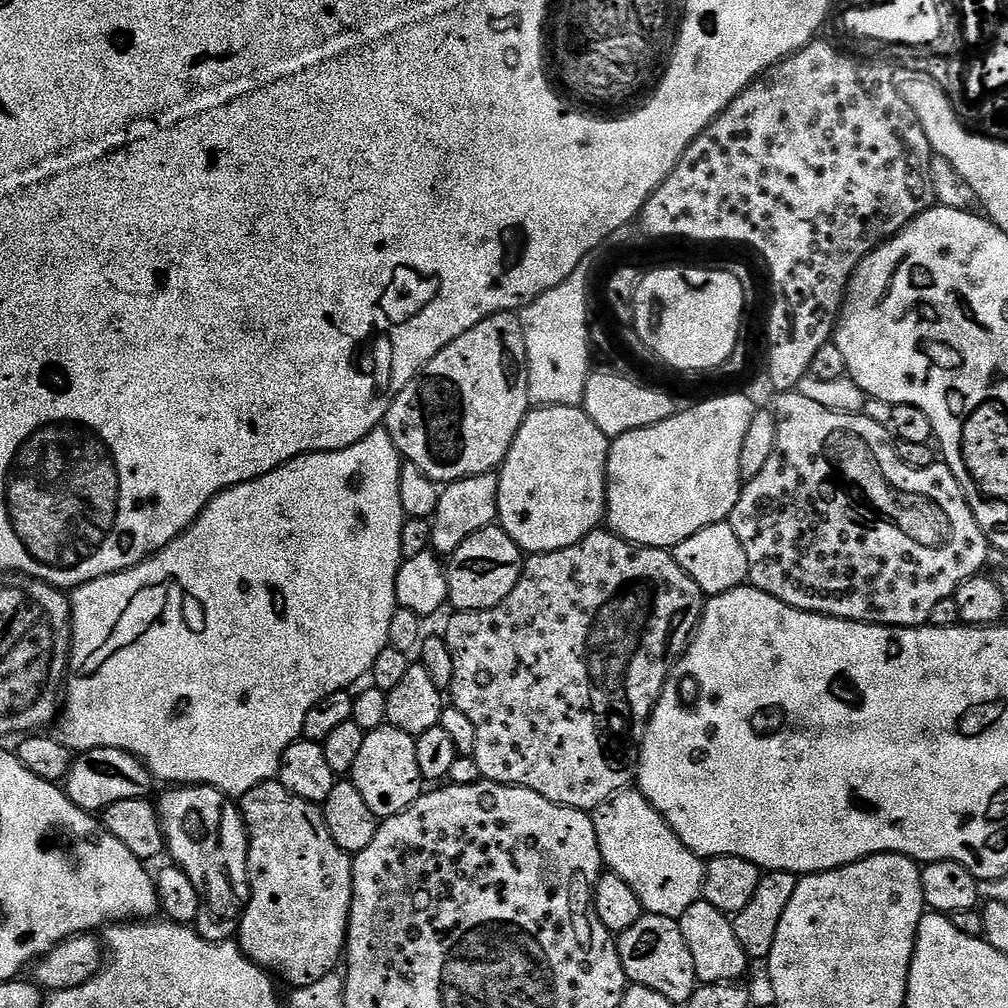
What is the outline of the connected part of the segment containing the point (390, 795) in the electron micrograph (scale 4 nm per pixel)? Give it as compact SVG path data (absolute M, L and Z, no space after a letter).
M385 723L384 727L376 728L367 733L362 742L362 751L350 773L350 779L354 786L358 786L366 806L374 810L377 821L388 820L394 814L402 814L425 791L426 782L418 770L418 752L416 750L416 737L398 730L393 724Z

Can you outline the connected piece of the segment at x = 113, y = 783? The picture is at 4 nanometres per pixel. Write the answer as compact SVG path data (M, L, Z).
M95 748L79 753L73 759L68 775L62 781L64 792L83 812L103 813L104 809L114 806L114 802L145 799L154 784L150 770L138 757L126 750Z

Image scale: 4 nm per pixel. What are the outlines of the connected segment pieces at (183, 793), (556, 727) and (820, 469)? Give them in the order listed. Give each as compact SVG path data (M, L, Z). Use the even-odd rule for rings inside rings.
M176 786L173 792L168 792L161 798L158 803L158 819L160 822L160 831L164 833L166 841L167 855L172 855L171 863L186 874L186 878L190 878L190 882L194 882L194 890L198 890L200 895L200 909L198 910L198 918L194 925L196 932L202 938L207 940L227 940L235 937L238 932L240 915L244 913L244 905L248 903L248 829L244 827L244 818L240 814L240 809L229 797L219 792L217 788L205 788L203 786Z
M597 530L586 534L586 538L582 538L577 544L569 548L563 548L557 552L537 552L529 555L524 561L524 573L518 578L518 586L514 586L514 590L510 590L510 594L506 594L506 598L498 606L494 606L490 610L478 610L477 612L453 611L451 613L452 617L448 620L448 625L442 629L442 635L445 642L448 643L448 649L450 650L450 658L454 658L454 676L450 689L450 704L451 707L462 710L462 714L466 714L466 718L470 718L470 722L474 722L474 738L476 741L474 742L472 759L478 762L478 770L481 777L495 784L509 784L515 788L534 790L534 794L542 794L542 798L546 798L550 802L561 804L567 808L576 808L580 812L587 813L602 807L617 792L625 791L635 781L636 761L640 759L640 741L644 738L644 727L648 725L648 720L652 716L654 706L664 689L664 683L668 680L670 671L670 660L668 664L668 643L672 640L673 646L680 649L687 645L688 641L692 639L692 634L696 630L701 616L704 615L705 603L706 597L698 586L698 582L694 582L694 578L690 578L690 574L686 574L686 570L682 570L682 566L678 566L675 555L669 549L644 548L641 544L631 544L628 540L623 540L621 536L617 536L611 530Z
M798 390L781 392L775 398L777 400L776 408L774 407L774 451L766 461L766 466L762 466L762 471L741 487L740 497L730 517L734 534L738 534L742 550L746 550L748 580L751 587L762 590L798 610L817 612L820 616L837 616L840 620L857 620L860 624L886 624L890 628L918 628L927 625L930 613L933 612L934 606L938 606L938 602L942 602L942 598L955 597L962 582L985 571L984 563L988 560L988 552L990 553L986 534L982 534L966 502L962 486L956 481L952 471L943 462L925 468L906 466L889 429L883 423L880 425L878 421L871 420L868 414L855 416L826 410L826 406L806 398Z

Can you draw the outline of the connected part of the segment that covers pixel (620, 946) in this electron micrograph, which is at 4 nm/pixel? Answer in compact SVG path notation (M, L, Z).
M642 914L638 922L615 937L615 942L622 970L632 984L658 990L658 994L670 998L673 1006L684 1005L696 993L694 957L690 955L690 946L686 946L686 938L682 938L679 920Z

